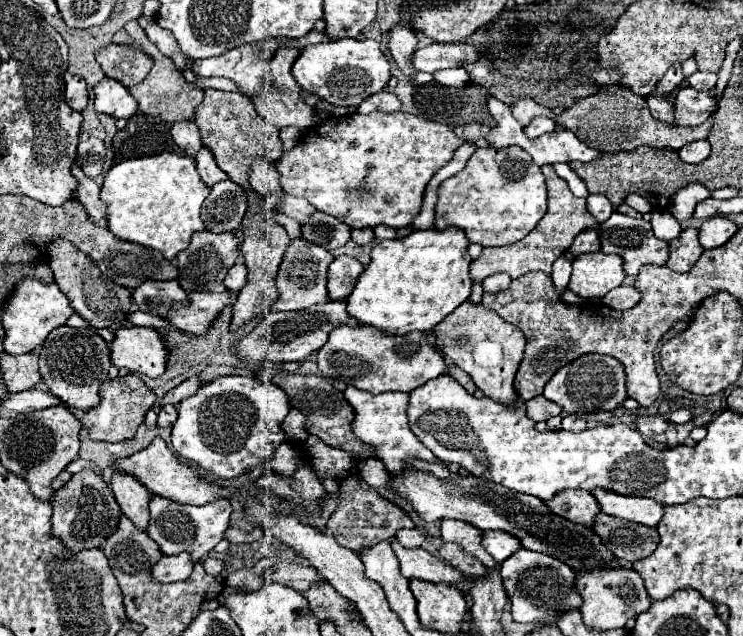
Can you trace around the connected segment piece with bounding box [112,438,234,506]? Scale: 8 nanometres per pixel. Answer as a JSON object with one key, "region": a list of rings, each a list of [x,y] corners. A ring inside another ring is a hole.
{"region":[[[154,438],[152,444],[128,458],[122,458],[122,460],[116,460],[112,464],[112,470],[118,470],[118,472],[124,472],[124,474],[132,474],[144,488],[148,488],[150,494],[160,494],[164,498],[170,498],[178,504],[204,504],[204,502],[210,502],[210,500],[216,500],[216,498],[228,498],[234,490],[230,488],[218,488],[218,486],[212,486],[210,482],[202,480],[196,470],[188,468],[186,464],[182,464],[170,450],[168,446],[164,444],[162,438]]]}

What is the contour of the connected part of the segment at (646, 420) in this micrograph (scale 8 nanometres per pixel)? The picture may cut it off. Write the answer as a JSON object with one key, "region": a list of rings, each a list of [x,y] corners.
{"region":[[[640,416],[636,422],[636,428],[642,436],[654,436],[654,434],[666,432],[668,422],[662,416]]]}

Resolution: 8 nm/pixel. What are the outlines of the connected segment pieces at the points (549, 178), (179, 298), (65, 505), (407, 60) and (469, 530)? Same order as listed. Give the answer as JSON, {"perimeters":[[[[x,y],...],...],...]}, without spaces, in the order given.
{"perimeters":[[[[542,166],[542,172],[546,176],[546,186],[548,186],[548,212],[538,222],[538,226],[520,242],[516,242],[512,246],[484,248],[480,258],[470,264],[472,282],[482,282],[486,276],[492,276],[498,272],[506,272],[510,278],[520,278],[522,274],[534,272],[534,270],[550,272],[556,258],[570,248],[576,234],[580,234],[586,228],[596,226],[596,218],[592,218],[592,214],[586,210],[586,200],[576,198],[568,190],[568,182],[564,178],[560,178],[552,166]]],[[[146,280],[132,292],[132,298],[138,310],[162,318],[168,316],[174,304],[190,304],[190,296],[178,286],[176,280],[168,280],[168,282]]],[[[82,470],[72,480],[54,492],[52,498],[52,534],[64,544],[70,554],[86,548],[100,548],[102,542],[118,530],[120,506],[108,484],[92,470]]],[[[396,24],[392,30],[390,30],[390,40],[388,40],[388,46],[390,46],[390,54],[394,56],[398,68],[402,70],[402,74],[410,80],[412,84],[412,78],[416,74],[414,70],[414,64],[412,64],[412,56],[416,52],[416,46],[418,46],[418,40],[416,40],[416,34],[410,26],[404,26],[404,24]]],[[[442,520],[440,534],[442,534],[444,542],[454,542],[454,544],[462,546],[468,554],[478,558],[488,570],[494,570],[498,566],[498,562],[494,562],[494,558],[490,554],[486,554],[484,548],[480,546],[482,530],[476,530],[476,526],[468,526],[468,522]]]]}

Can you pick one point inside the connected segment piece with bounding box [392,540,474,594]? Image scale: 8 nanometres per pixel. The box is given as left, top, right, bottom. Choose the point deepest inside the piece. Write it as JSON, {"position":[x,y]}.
{"position":[415,563]}

